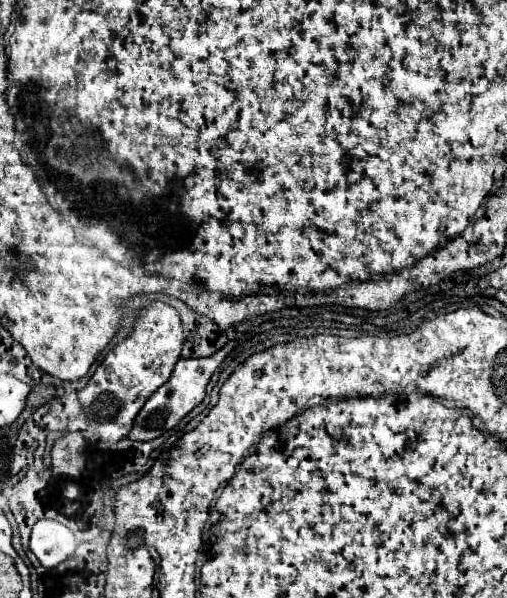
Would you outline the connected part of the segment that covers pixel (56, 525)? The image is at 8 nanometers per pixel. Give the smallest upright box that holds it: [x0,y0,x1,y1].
[30,519,76,569]

